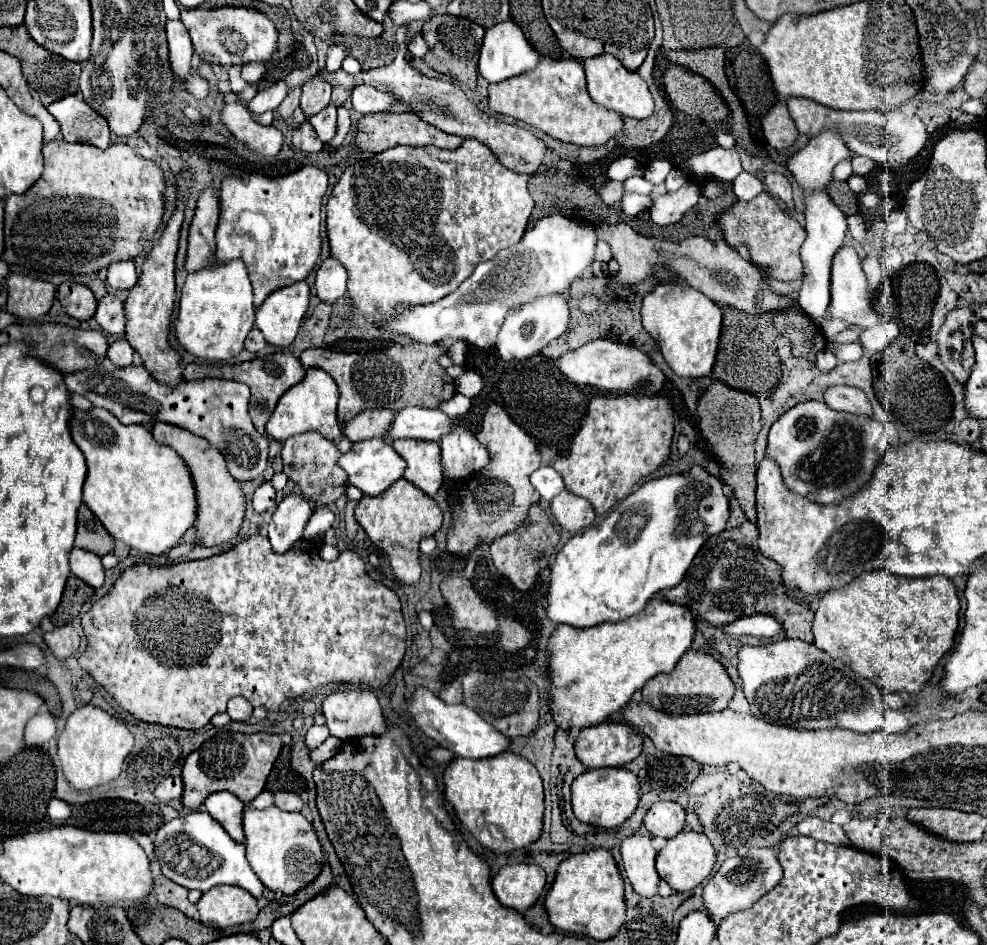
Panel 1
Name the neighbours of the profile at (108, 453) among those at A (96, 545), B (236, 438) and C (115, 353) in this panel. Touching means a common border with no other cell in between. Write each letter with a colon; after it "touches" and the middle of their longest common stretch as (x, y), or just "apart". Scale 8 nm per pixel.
A: touches (100, 522)
B: touches (116, 417)
C: apart

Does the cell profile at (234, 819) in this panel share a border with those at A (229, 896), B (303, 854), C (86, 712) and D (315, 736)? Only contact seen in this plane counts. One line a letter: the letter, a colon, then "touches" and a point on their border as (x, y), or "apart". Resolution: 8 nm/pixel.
A: apart
B: touches (242, 824)
C: apart
D: apart

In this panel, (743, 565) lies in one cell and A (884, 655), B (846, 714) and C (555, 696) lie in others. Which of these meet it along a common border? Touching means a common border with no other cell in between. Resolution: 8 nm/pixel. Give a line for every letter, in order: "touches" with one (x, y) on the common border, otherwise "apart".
A: touches (811, 628)
B: touches (800, 639)
C: touches (675, 602)

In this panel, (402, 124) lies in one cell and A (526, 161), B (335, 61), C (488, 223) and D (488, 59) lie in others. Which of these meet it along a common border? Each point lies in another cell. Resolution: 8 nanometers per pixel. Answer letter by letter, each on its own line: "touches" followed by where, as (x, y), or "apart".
A: touches (435, 127)
B: apart
C: touches (421, 146)
D: apart

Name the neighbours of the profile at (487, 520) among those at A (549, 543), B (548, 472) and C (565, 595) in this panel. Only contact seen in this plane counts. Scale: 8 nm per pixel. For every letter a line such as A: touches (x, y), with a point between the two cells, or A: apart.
A: touches (518, 526)
B: touches (532, 484)
C: apart

